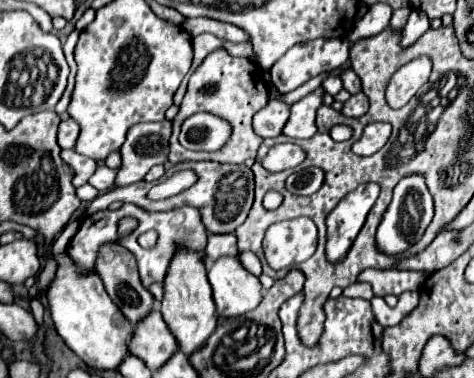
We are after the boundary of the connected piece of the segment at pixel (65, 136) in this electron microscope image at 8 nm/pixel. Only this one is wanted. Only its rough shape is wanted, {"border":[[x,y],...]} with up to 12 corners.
{"border":[[62,120],[58,128],[58,144],[74,148],[80,134],[78,122]]}

